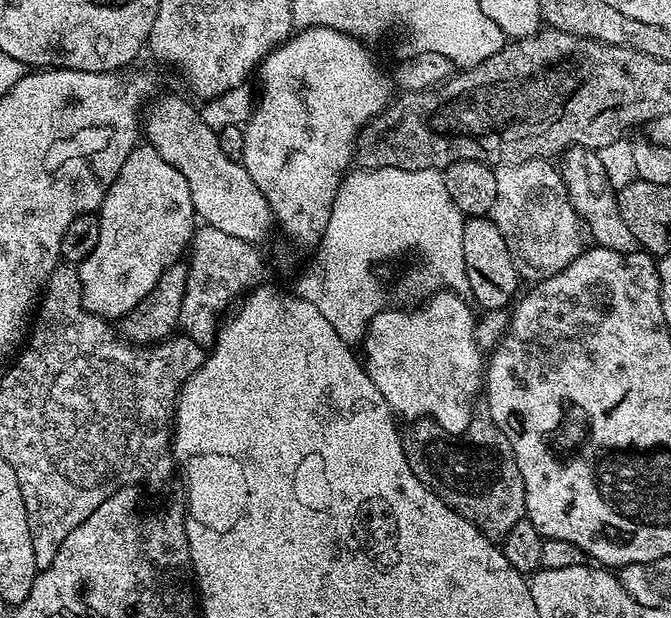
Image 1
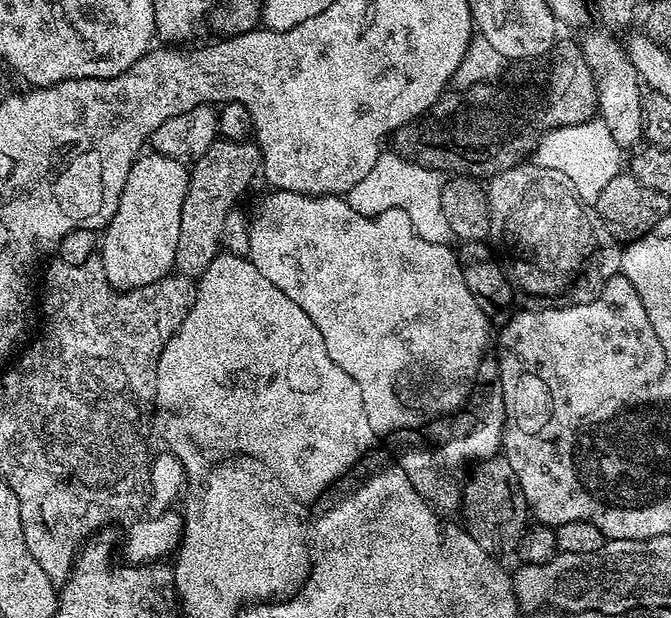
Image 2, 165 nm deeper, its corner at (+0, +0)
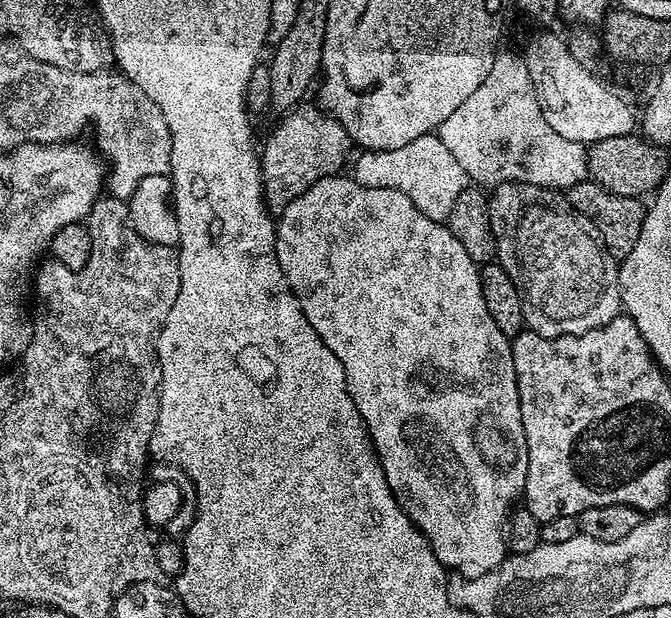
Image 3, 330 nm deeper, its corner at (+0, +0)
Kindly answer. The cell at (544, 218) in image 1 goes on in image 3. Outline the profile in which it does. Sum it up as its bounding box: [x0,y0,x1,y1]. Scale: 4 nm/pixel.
[488,184,622,340]

